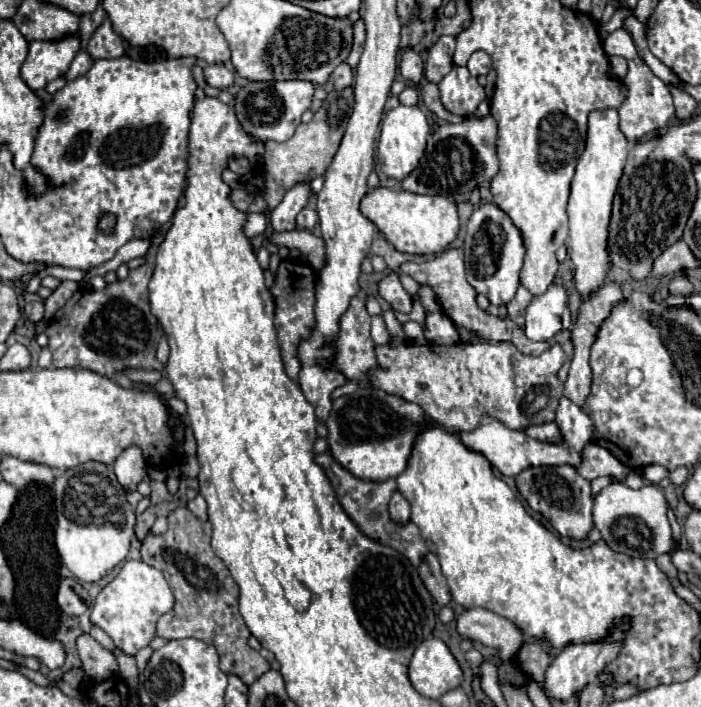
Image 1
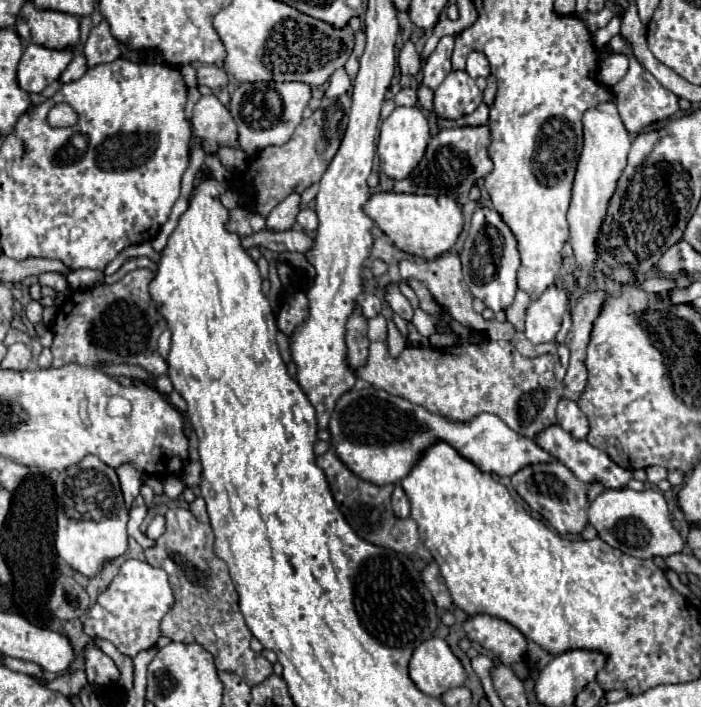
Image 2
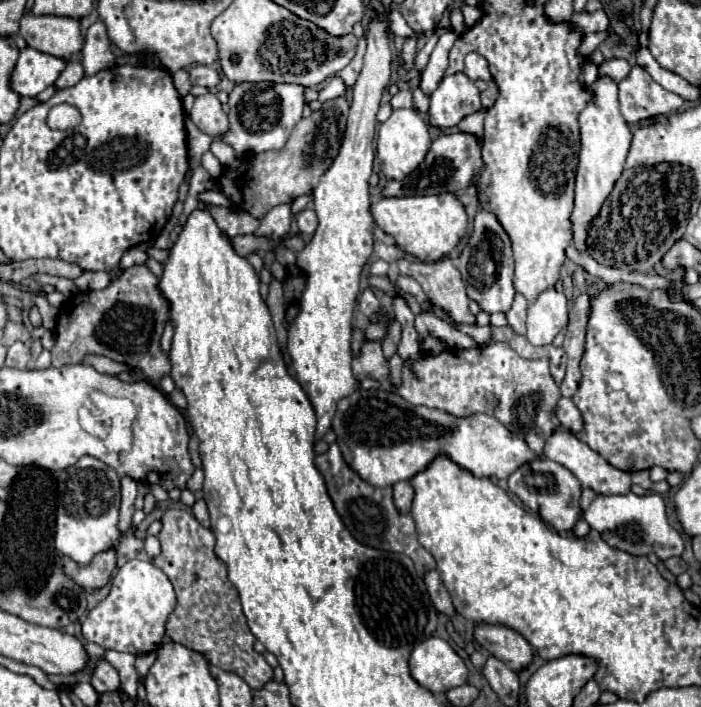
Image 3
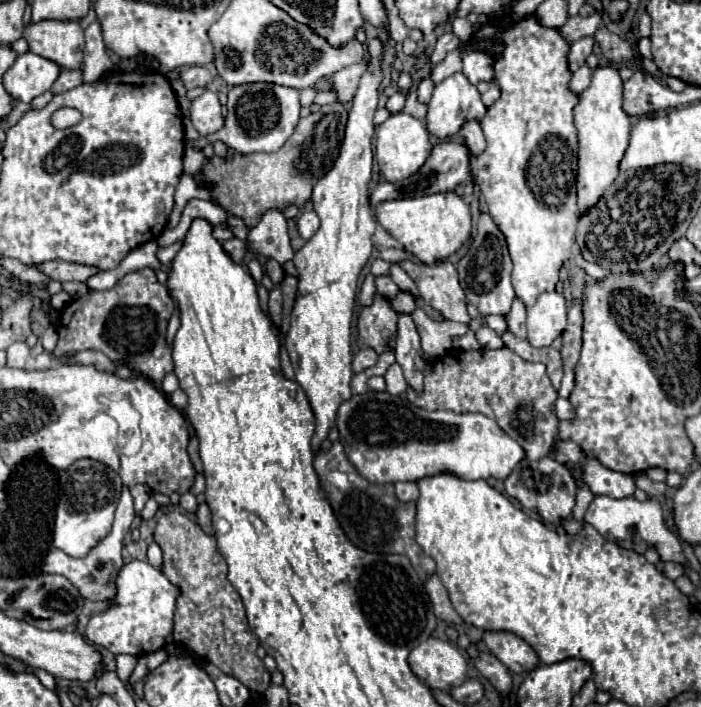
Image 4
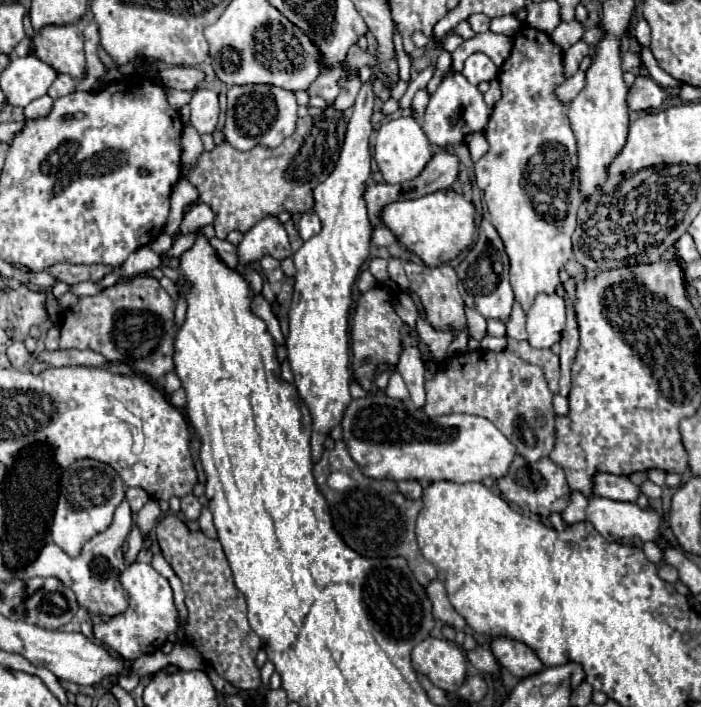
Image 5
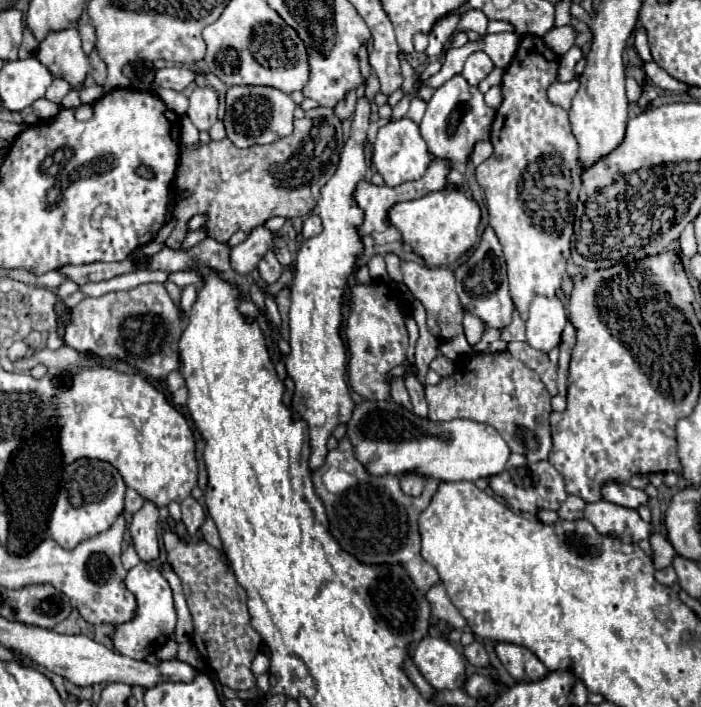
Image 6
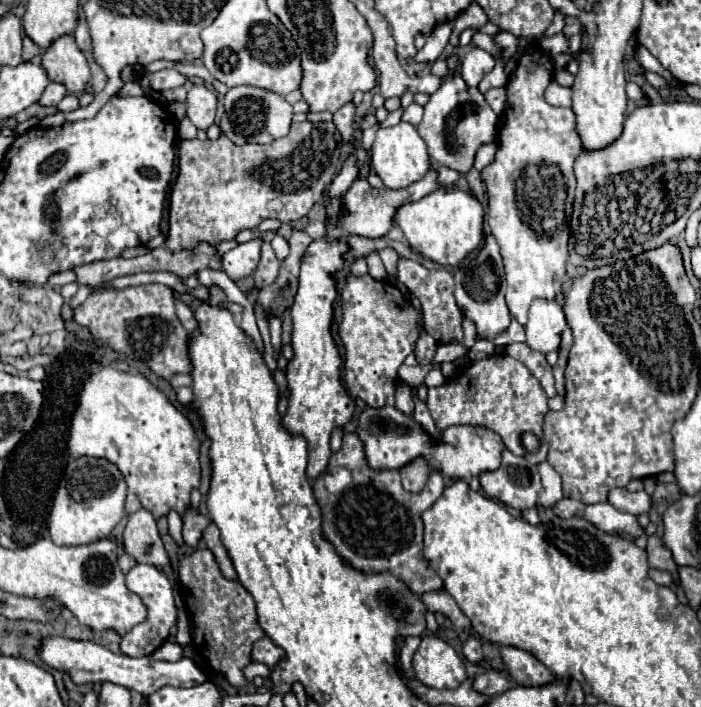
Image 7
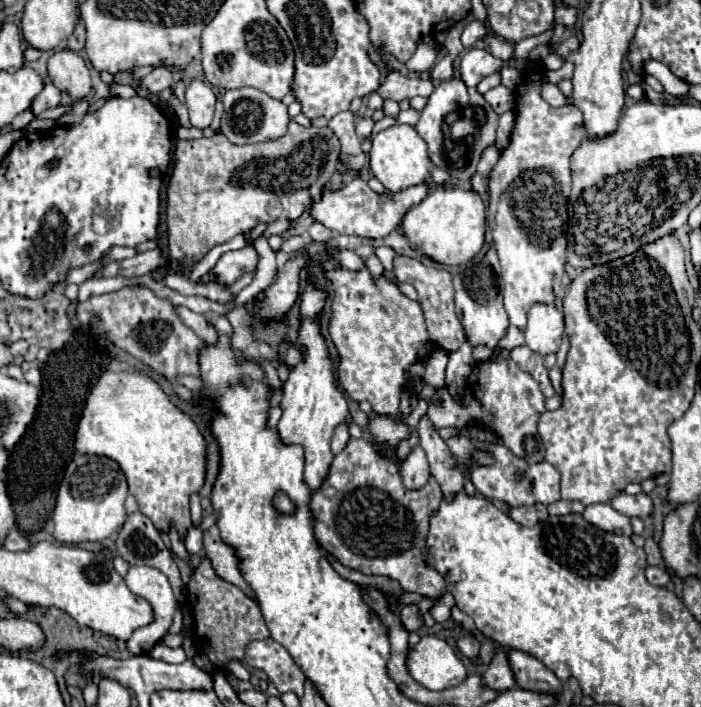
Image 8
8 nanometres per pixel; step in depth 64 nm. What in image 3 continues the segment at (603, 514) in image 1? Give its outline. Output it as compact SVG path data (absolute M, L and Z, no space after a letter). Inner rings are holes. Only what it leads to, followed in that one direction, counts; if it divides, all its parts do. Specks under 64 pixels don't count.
M624 494L624 496L596 496L590 508L582 516L590 528L598 530L600 536L614 548L624 550L634 556L648 554L650 550L656 552L658 558L666 560L672 556L680 556L684 552L684 542L680 534L668 524L666 520L666 510L664 510L664 500L658 494L646 494L646 496L636 496L636 494Z

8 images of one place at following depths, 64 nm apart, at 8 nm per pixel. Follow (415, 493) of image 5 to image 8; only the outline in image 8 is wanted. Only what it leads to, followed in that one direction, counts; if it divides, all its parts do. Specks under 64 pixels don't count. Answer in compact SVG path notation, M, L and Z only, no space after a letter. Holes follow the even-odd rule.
M416 446L406 456L406 460L400 464L400 476L402 476L404 486L410 488L410 490L422 488L428 482L430 466L428 466L428 460L426 460L426 454L424 454L422 446Z

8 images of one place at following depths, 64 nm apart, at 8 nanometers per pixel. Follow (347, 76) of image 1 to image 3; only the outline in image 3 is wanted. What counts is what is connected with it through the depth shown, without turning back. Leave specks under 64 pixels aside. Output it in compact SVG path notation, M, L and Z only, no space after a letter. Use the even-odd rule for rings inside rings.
M334 76L334 78L332 78L332 82L330 82L328 86L324 86L324 90L320 90L320 92L318 92L318 100L320 100L320 102L334 100L334 98L338 98L338 96L344 96L344 94L346 94L344 90L346 90L344 82L342 82L338 76Z

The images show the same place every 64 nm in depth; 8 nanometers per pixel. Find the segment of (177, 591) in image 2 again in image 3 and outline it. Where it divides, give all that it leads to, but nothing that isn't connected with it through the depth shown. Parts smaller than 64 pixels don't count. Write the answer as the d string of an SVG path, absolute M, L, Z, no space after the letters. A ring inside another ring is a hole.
M178 508L166 510L160 522L162 530L156 538L162 544L162 554L152 564L168 576L178 594L178 604L168 618L166 634L174 642L204 654L210 664L244 678L252 690L260 690L260 686L272 680L272 668L262 654L254 652L256 636L246 624L238 592L226 576L226 564L214 554L216 540L212 530L204 528L190 512Z

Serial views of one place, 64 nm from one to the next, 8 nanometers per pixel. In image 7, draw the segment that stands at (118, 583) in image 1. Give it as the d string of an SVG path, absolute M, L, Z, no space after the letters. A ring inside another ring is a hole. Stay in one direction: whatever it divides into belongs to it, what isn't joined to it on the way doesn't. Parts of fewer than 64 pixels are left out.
M136 564L126 574L126 586L134 594L142 598L142 602L148 606L148 618L146 622L134 626L126 636L122 636L122 652L128 656L150 656L160 644L166 642L170 628L176 624L176 606L174 606L174 594L172 594L172 582L170 578L150 564Z

